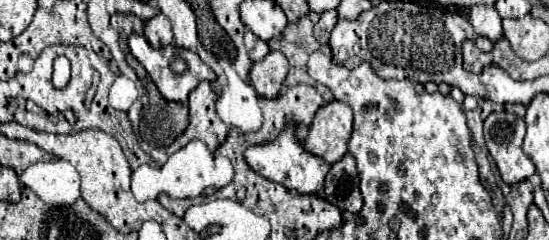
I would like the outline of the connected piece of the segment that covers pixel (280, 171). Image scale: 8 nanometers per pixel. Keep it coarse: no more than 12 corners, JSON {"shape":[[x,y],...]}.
{"shape":[[290,121],[274,141],[250,145],[258,175],[318,193],[330,165],[308,153]]}

